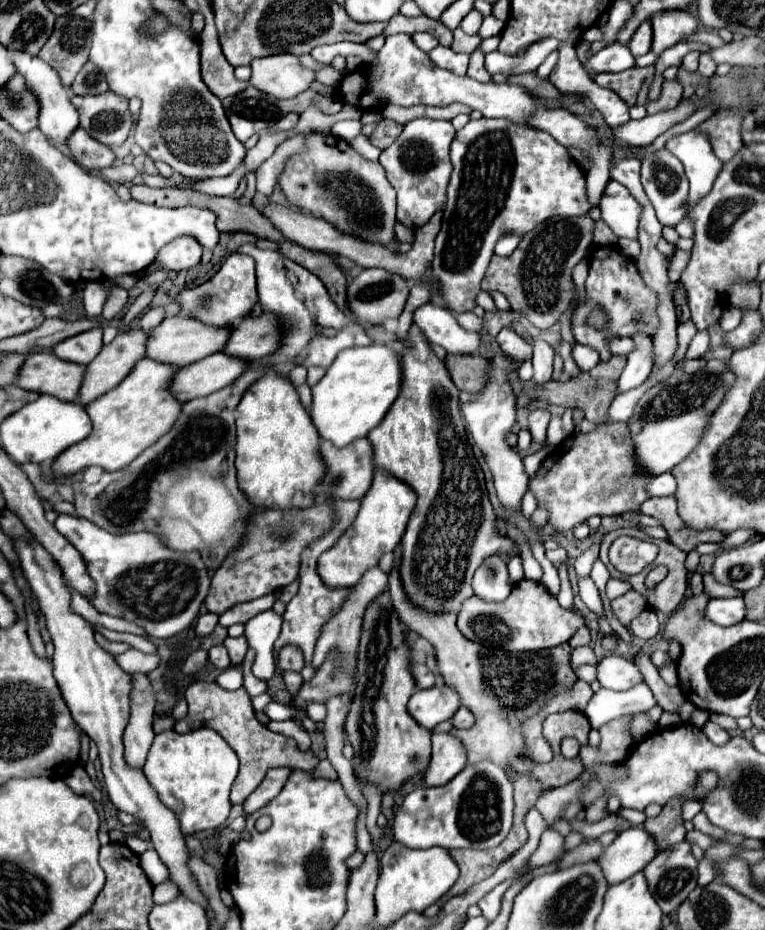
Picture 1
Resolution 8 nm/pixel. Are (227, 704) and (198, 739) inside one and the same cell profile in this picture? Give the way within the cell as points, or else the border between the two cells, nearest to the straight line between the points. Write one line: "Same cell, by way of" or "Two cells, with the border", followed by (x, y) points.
Two cells, with the border (174, 729), (179, 733), (191, 732), (200, 728), (215, 730), (238, 755), (239, 774), (236, 779)

